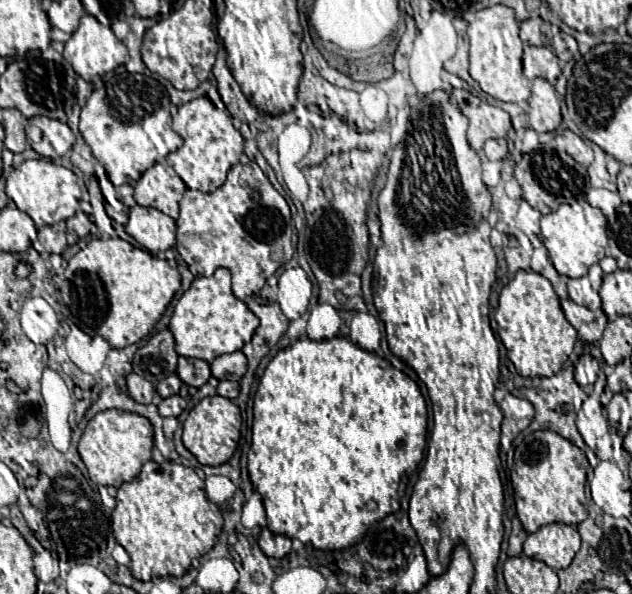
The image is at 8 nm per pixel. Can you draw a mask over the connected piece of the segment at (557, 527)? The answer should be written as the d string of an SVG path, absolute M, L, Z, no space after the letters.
M550 523L528 535L524 541L524 555L544 561L552 569L564 569L572 563L580 549L580 533L566 523Z

